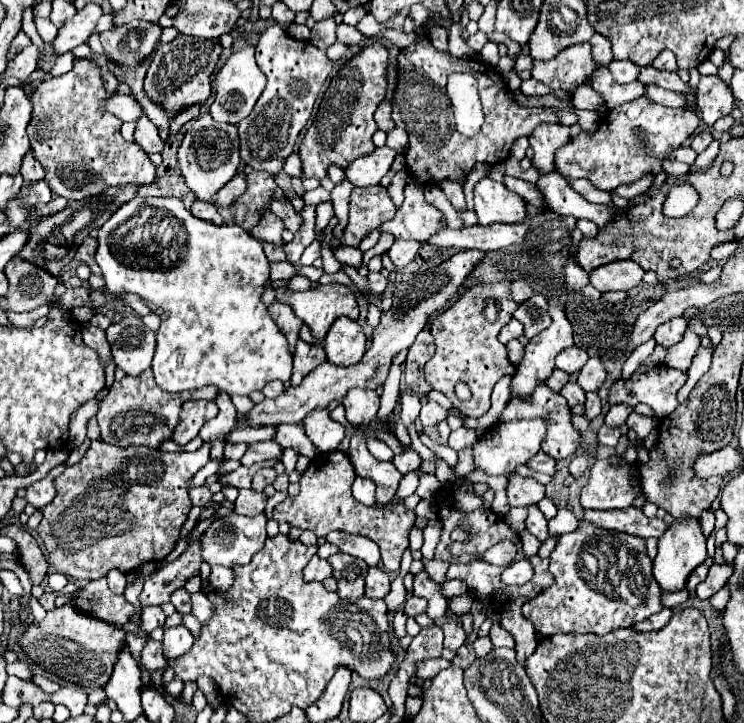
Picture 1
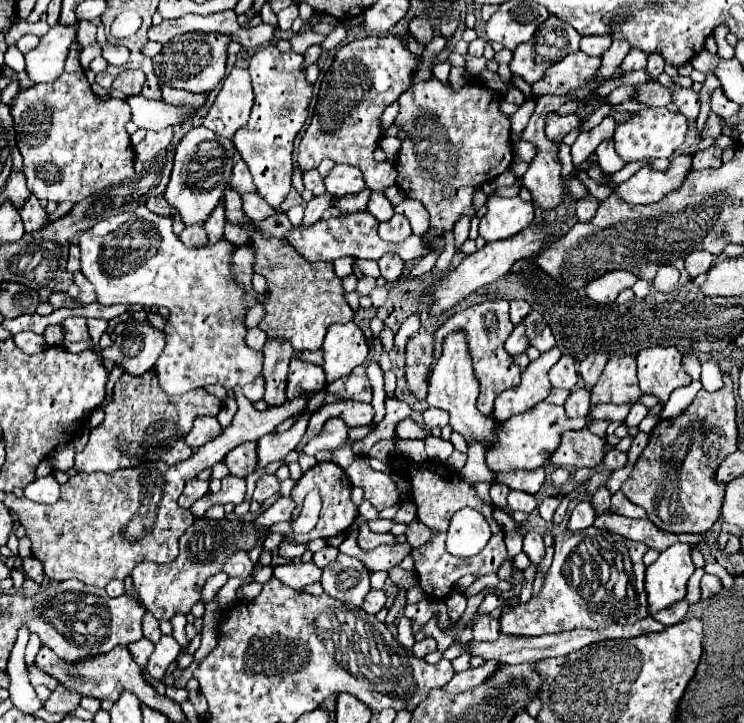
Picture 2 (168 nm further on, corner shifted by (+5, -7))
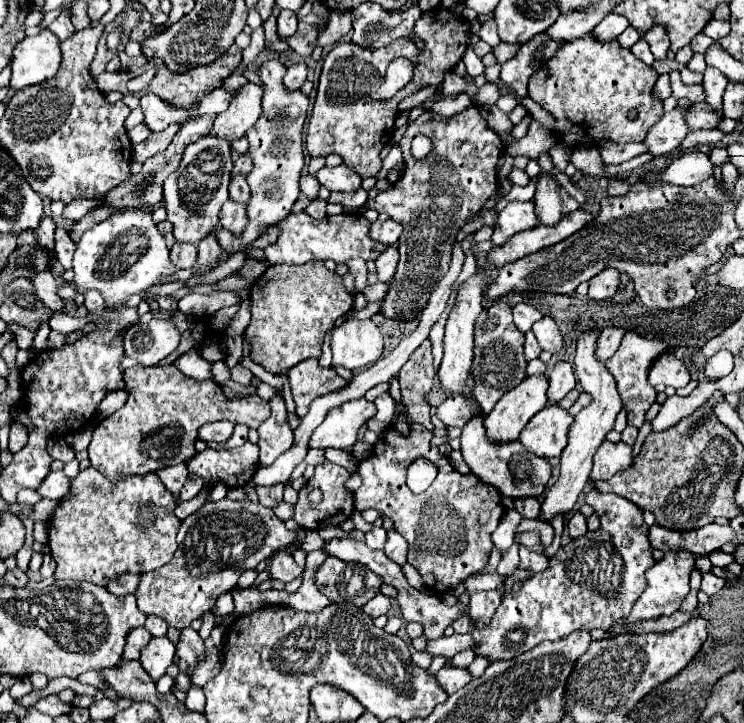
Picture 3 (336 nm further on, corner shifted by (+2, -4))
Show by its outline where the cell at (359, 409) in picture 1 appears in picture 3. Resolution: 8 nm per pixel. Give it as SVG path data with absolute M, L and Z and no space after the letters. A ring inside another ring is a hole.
M365 398L349 400L327 412L325 420L313 430L309 448L343 448L349 450L357 442L359 428L375 416L377 408Z

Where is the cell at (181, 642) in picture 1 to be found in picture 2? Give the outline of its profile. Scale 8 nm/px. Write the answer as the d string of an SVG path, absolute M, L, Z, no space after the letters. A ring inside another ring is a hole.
M164 635L158 643L154 653L150 655L150 661L146 665L146 671L154 677L154 679L162 679L166 675L168 665L172 665L176 661L176 657L180 655L180 645L172 635Z

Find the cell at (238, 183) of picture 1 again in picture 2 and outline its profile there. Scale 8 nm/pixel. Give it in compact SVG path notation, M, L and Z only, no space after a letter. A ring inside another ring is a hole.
M224 199L218 203L218 207L214 209L214 213L206 219L204 227L206 233L210 235L210 243L214 243L214 239L222 239L224 235L224 225L226 225L226 207L224 207Z

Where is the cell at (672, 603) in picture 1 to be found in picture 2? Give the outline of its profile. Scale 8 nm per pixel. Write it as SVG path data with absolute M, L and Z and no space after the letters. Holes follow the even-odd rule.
M682 599L678 603L674 603L672 607L666 607L666 609L658 611L658 613L652 613L652 619L660 621L664 625L674 625L674 623L678 623L678 621L684 619L686 611L688 611L688 603Z

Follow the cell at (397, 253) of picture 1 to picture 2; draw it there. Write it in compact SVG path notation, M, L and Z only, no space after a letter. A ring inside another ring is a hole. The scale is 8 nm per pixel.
M394 253L384 255L384 257L378 261L378 265L380 265L380 273L382 273L382 277L384 277L386 281L396 281L396 279L400 279L402 269L404 269L404 261L402 261L398 255L394 255Z

